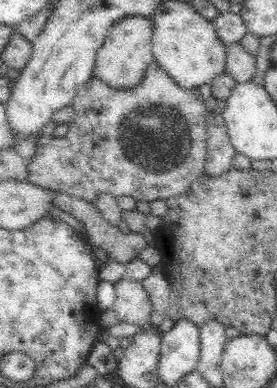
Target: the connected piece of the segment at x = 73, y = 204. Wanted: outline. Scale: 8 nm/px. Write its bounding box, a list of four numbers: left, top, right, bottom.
[52,192,152,264]

